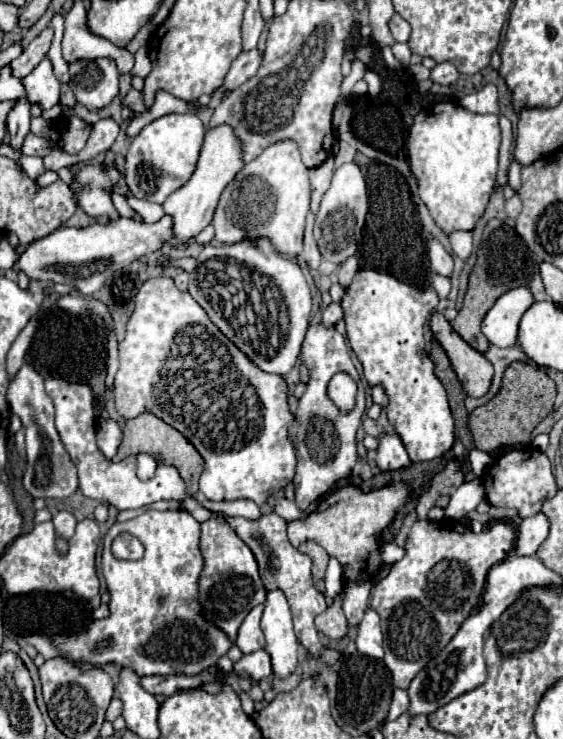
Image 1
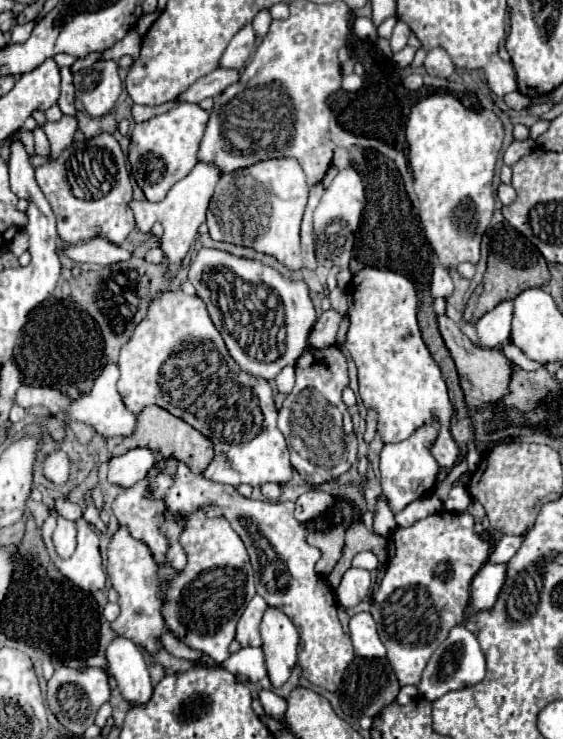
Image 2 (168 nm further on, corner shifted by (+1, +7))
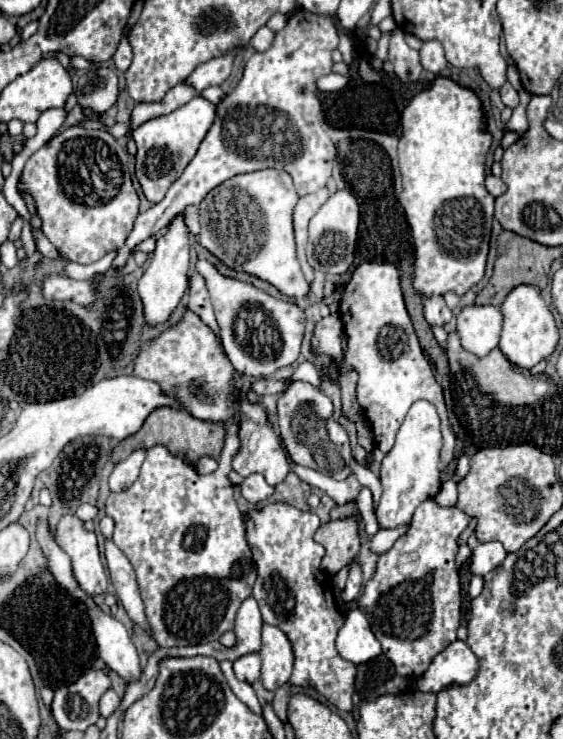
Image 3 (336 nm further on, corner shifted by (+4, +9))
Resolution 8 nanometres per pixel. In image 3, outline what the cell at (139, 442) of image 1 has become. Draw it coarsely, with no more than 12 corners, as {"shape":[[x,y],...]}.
{"shape":[[159,407],[113,449],[119,463],[135,449],[165,445],[185,463],[217,457],[225,423]]}

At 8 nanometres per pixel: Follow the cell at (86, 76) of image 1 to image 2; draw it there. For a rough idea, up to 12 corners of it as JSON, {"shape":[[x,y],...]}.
{"shape":[[114,59],[72,73],[88,115],[112,111],[122,91]]}

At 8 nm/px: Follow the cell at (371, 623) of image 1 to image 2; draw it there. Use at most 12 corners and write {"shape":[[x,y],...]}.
{"shape":[[370,613],[350,619],[350,639],[360,657],[384,657]]}

